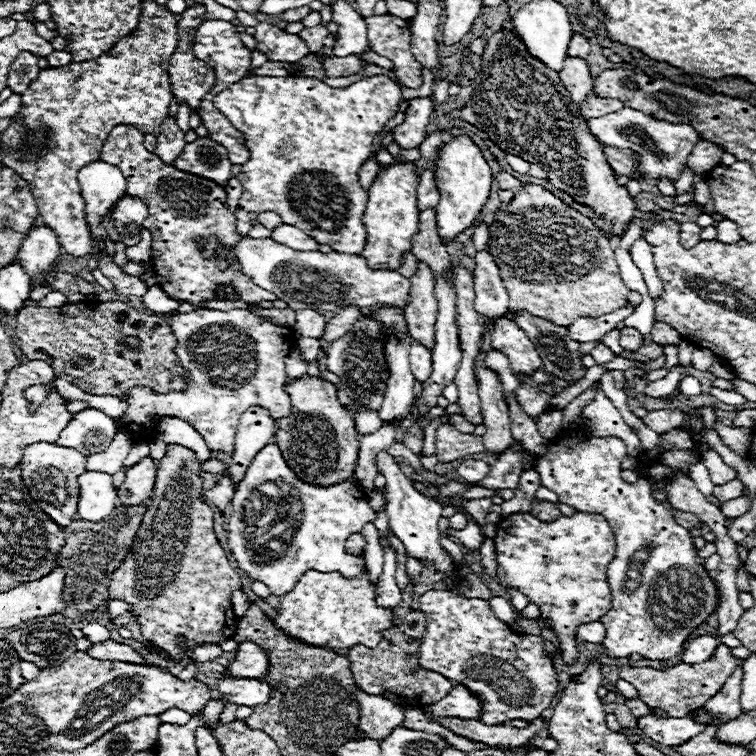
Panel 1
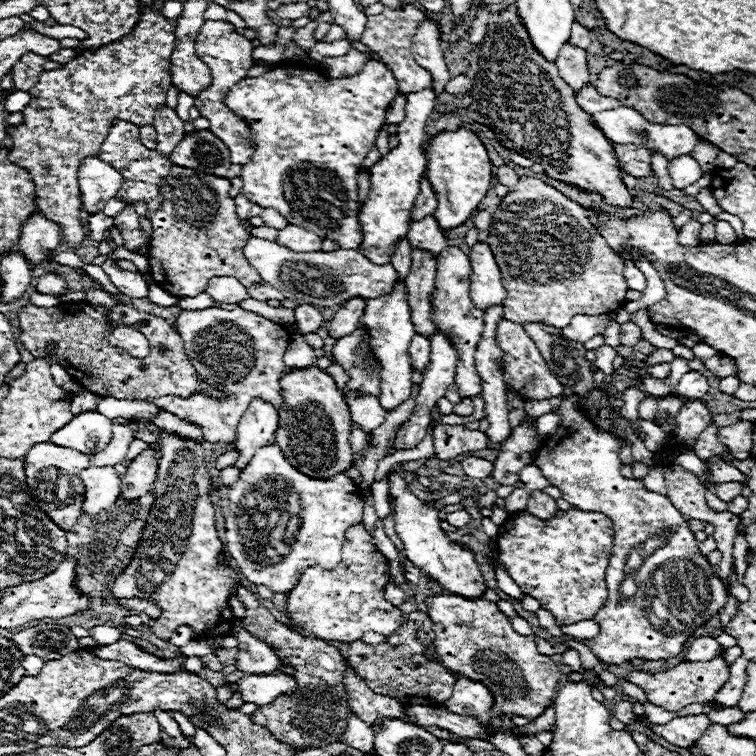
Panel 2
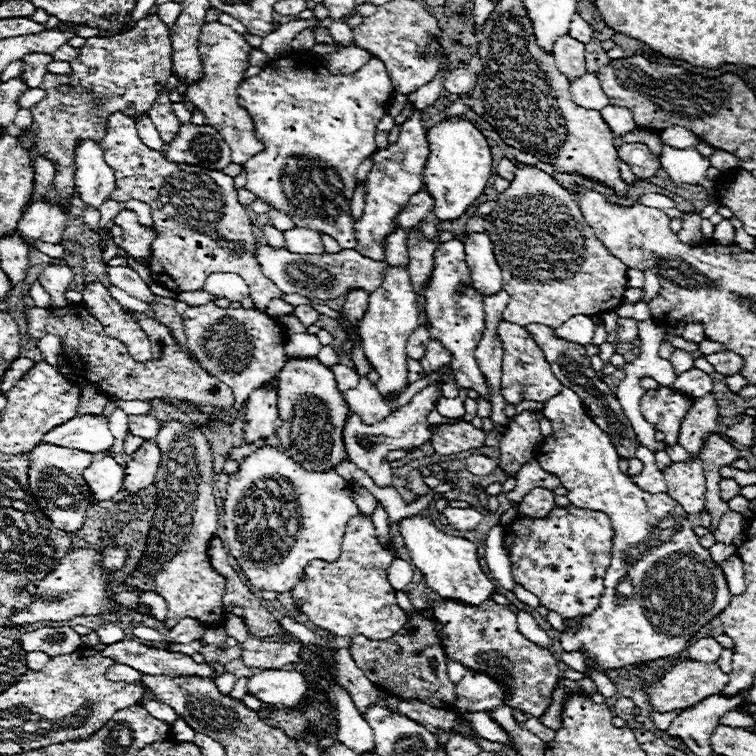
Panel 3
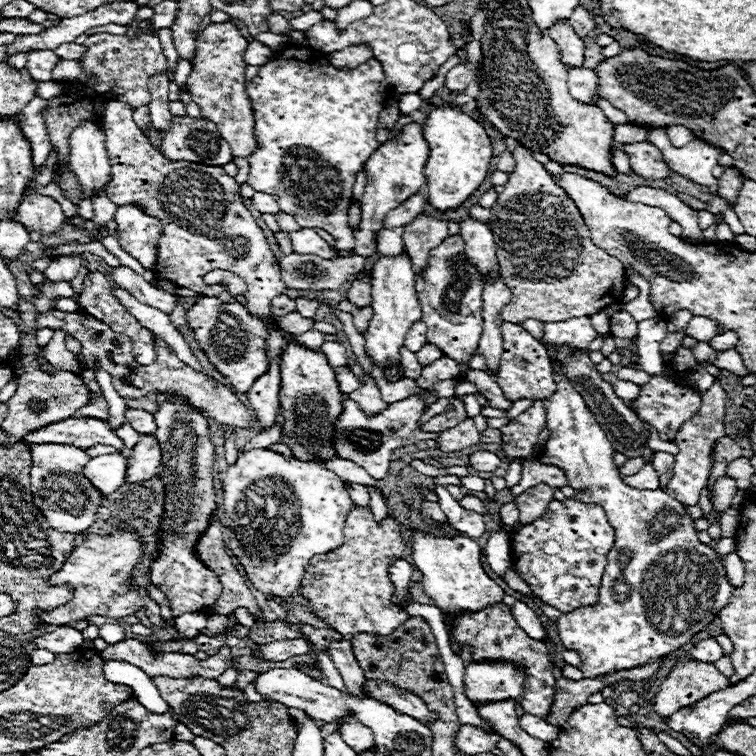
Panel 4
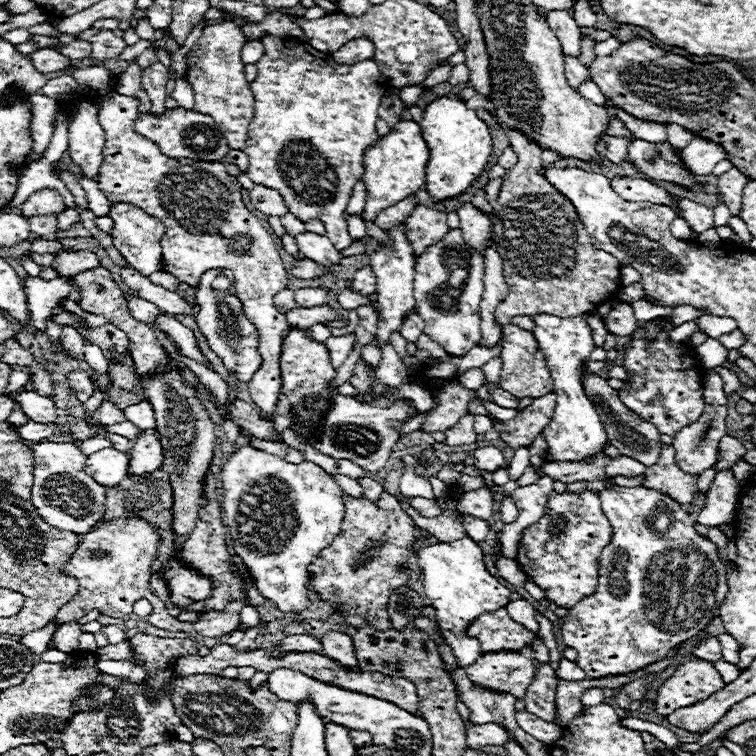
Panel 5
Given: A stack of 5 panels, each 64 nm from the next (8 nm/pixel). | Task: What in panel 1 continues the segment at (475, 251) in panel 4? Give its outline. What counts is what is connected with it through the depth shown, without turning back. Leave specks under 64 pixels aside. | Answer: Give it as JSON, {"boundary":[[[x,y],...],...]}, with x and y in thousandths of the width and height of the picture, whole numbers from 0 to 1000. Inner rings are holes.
{"boundary":[[[632,331],[627,336],[627,407],[643,423],[653,418],[664,421],[672,410],[672,386],[646,331]]]}

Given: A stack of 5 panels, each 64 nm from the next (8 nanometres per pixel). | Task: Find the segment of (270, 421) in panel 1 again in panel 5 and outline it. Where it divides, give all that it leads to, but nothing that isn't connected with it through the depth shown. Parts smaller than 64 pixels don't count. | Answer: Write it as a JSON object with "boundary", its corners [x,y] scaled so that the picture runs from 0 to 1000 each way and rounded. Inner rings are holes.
{"boundary":[[[143,122],[130,132],[132,167],[140,175],[138,214],[127,235],[130,249],[146,267],[167,265],[217,291],[220,310],[212,320],[217,328],[217,360],[225,360],[238,373],[259,378],[275,354],[302,354],[310,360],[310,384],[320,399],[323,418],[341,434],[341,466],[347,471],[347,484],[331,503],[331,526],[349,550],[360,553],[373,505],[373,452],[381,439],[378,418],[362,405],[362,392],[381,378],[376,347],[357,307],[323,272],[317,259],[320,246],[312,233],[299,228],[299,217],[217,206],[201,185],[177,175],[175,164],[183,138],[183,130],[156,122]]]}

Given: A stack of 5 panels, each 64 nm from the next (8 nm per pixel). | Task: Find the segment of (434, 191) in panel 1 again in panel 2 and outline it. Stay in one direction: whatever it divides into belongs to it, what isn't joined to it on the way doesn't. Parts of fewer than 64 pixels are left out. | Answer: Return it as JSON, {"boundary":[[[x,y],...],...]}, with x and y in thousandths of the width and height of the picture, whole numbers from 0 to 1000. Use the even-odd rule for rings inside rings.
{"boundary":[[[558,243],[556,257],[550,259],[550,267],[548,267],[548,275],[545,275],[545,291],[553,294],[561,286],[571,283],[577,270],[579,270],[579,265],[577,265],[577,257],[571,254],[571,246],[569,243]]]}

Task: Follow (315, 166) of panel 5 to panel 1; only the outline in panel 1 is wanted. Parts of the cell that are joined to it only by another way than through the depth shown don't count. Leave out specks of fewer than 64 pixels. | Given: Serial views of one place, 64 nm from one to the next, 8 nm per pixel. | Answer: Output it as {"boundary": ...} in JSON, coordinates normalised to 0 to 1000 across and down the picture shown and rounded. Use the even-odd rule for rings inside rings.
{"boundary":[[[389,98],[386,101],[328,101],[328,103],[320,103],[317,108],[307,111],[304,116],[299,116],[296,122],[291,122],[286,127],[286,143],[291,143],[291,148],[302,151],[307,164],[320,169],[328,190],[336,190],[336,193],[328,193],[331,212],[320,220],[320,228],[315,230],[315,238],[317,238],[320,251],[323,251],[320,262],[317,262],[317,272],[323,272],[328,280],[362,278],[373,288],[373,294],[386,296],[392,302],[402,302],[402,304],[418,307],[418,310],[410,310],[410,312],[418,312],[418,317],[423,317],[423,323],[437,323],[444,333],[471,333],[471,336],[479,336],[481,323],[484,323],[484,302],[479,296],[479,283],[481,283],[481,275],[484,275],[484,267],[487,267],[487,254],[479,251],[479,246],[474,241],[474,225],[487,212],[487,206],[492,204],[495,188],[500,183],[500,175],[505,175],[511,161],[521,153],[529,132],[532,132],[529,114],[519,103],[513,103],[508,98],[484,101],[484,103],[468,108],[468,111],[458,114],[458,116],[439,116],[439,114],[429,111],[426,106],[421,106],[421,103],[389,101]]]}

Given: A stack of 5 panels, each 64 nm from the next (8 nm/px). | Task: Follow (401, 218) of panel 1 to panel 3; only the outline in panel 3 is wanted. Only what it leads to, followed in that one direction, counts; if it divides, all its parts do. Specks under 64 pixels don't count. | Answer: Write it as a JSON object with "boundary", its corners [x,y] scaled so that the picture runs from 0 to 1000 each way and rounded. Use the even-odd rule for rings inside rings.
{"boundary":[[[591,91],[581,93],[577,101],[566,111],[554,116],[550,122],[541,124],[538,132],[548,139],[548,151],[532,164],[526,188],[516,190],[513,196],[497,198],[492,204],[492,225],[484,235],[484,265],[481,265],[481,283],[468,296],[468,310],[474,317],[471,333],[479,339],[487,339],[492,344],[508,344],[508,315],[513,307],[519,307],[521,286],[534,275],[534,270],[558,251],[558,225],[566,212],[566,188],[563,188],[563,172],[558,163],[558,152],[563,142],[570,140],[587,118],[586,108],[591,99]]]}

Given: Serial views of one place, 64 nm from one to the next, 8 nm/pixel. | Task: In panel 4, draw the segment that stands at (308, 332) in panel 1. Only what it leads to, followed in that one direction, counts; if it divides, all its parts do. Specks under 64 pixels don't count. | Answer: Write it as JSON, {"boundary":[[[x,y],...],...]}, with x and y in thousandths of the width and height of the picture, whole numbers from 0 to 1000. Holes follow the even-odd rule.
{"boundary":[[[397,392],[397,394],[392,397],[392,410],[394,410],[399,418],[407,418],[407,421],[418,415],[421,405],[423,405],[423,399],[421,399],[421,397],[413,397],[413,394],[407,394],[407,392]]]}

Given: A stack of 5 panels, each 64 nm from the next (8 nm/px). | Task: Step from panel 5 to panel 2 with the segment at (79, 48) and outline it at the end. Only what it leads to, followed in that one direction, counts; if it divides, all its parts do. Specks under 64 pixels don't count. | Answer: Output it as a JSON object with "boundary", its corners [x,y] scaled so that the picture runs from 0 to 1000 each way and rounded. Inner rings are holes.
{"boundary":[[[79,63],[79,69],[71,69],[69,74],[63,74],[66,79],[71,79],[71,82],[77,82],[77,85],[90,85],[93,79],[98,79],[103,71],[101,71],[101,66],[95,66],[95,63]]]}

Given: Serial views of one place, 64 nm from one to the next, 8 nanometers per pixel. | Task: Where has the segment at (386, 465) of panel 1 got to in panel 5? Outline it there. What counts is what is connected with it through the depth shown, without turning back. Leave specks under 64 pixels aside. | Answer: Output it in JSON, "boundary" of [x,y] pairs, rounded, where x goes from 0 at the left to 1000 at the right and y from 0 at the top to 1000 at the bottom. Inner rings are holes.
{"boundary":[[[611,712],[595,720],[579,717],[561,722],[558,728],[553,728],[550,743],[561,757],[561,783],[571,794],[569,799],[577,804],[577,817],[587,849],[598,857],[601,870],[611,884],[627,878],[635,868],[635,849],[619,841],[619,828],[635,812],[667,804],[675,796],[677,783],[669,775],[659,772],[659,767],[643,754],[640,733],[635,722],[622,712]]]}

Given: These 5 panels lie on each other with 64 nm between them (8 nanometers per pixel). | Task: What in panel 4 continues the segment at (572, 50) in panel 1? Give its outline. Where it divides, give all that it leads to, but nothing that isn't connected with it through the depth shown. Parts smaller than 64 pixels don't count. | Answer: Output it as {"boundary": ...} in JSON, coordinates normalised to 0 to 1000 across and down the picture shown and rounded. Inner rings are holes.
{"boundary":[[[765,8],[765,11],[757,16],[757,21],[754,21],[754,32],[762,37],[762,45],[765,45],[767,50],[780,48],[778,42],[783,42],[786,34],[788,34],[786,24],[778,19],[778,13],[775,13],[772,8]]]}

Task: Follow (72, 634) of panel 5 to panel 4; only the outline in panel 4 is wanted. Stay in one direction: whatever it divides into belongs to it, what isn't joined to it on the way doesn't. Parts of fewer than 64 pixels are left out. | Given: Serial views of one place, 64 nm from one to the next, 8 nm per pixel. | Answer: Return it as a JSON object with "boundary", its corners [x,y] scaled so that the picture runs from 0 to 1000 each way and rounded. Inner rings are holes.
{"boundary":[[[77,828],[69,836],[58,836],[42,847],[42,857],[58,857],[74,865],[90,865],[106,857],[108,836],[98,833],[95,828]]]}

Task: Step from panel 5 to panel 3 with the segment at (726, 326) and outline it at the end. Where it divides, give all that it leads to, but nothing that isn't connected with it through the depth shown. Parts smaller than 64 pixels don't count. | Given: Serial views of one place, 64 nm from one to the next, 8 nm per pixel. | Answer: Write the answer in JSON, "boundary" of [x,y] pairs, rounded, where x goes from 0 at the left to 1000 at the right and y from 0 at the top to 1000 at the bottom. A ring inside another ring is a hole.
{"boundary":[[[910,426],[905,439],[902,439],[902,447],[910,450],[910,452],[921,452],[926,455],[929,450],[934,450],[934,442],[931,442],[931,429],[929,426]]]}

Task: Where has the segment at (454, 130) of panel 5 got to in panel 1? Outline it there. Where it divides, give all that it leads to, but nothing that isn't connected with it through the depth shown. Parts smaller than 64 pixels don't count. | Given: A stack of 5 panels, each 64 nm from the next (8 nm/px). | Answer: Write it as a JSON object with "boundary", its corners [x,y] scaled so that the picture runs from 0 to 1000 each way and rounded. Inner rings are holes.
{"boundary":[[[603,180],[582,193],[579,209],[574,212],[574,238],[582,254],[582,267],[574,275],[582,312],[598,317],[632,288],[651,249],[651,228],[638,198],[619,180]]]}

